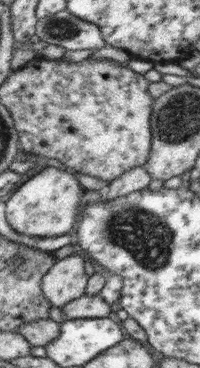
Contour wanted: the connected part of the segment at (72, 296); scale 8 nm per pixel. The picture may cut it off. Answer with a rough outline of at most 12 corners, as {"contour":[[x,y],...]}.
{"contour":[[58,259],[41,279],[54,307],[88,290],[84,260]]}

